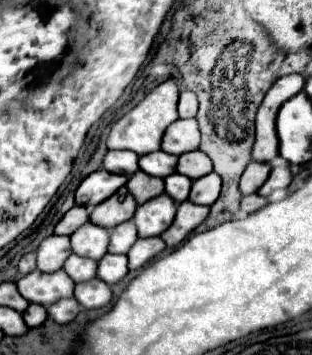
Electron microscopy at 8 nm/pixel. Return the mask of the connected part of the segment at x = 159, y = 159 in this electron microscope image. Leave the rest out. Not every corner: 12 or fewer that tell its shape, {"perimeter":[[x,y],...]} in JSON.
{"perimeter":[[153,151],[139,159],[141,171],[165,177],[177,167],[177,157]]}

